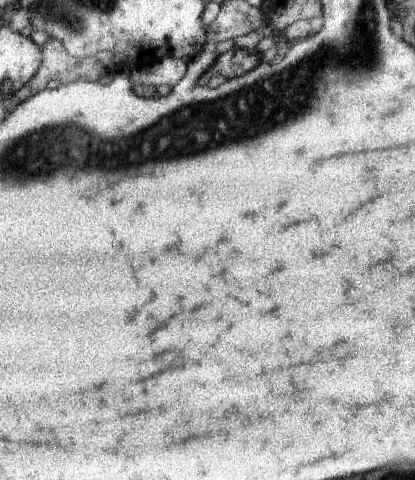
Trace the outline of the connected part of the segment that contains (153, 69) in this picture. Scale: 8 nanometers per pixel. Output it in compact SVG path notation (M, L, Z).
M164 57L162 60L156 60L154 64L148 64L148 66L137 66L129 68L130 84L135 86L136 84L144 84L144 86L163 86L170 87L176 86L177 82L180 82L184 78L187 67L187 60Z

